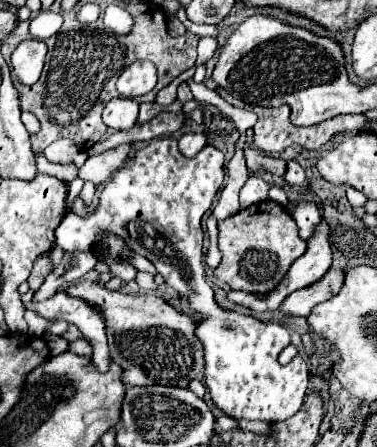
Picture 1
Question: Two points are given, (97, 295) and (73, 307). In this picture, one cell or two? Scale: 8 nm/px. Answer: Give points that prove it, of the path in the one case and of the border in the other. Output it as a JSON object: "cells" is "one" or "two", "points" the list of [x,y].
{"cells":"two","points":[[63,288],[66,293],[69,293],[69,296],[81,297],[81,300],[88,301],[92,307],[100,311],[101,316],[104,316],[109,351]]}

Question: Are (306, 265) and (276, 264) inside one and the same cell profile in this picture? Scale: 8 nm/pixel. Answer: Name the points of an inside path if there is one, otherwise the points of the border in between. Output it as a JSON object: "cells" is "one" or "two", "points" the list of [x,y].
{"cells":"two","points":[[231,289],[250,292],[254,295],[268,295],[281,282],[282,277],[285,277],[293,262],[305,254],[307,249],[306,241]]}

